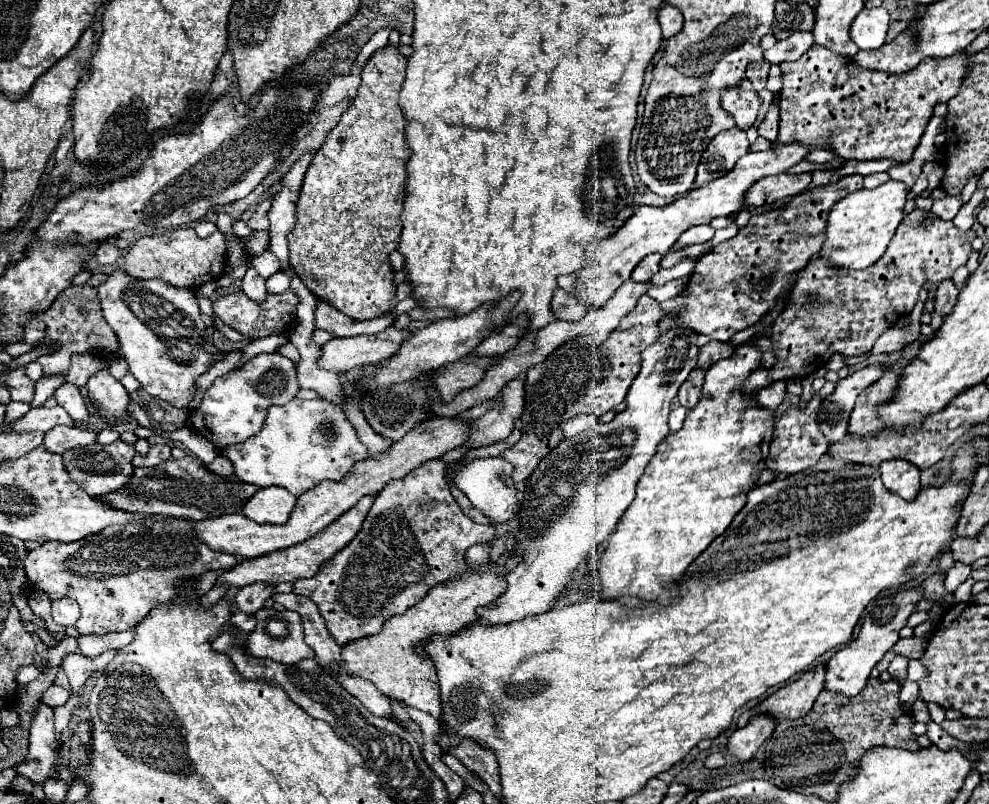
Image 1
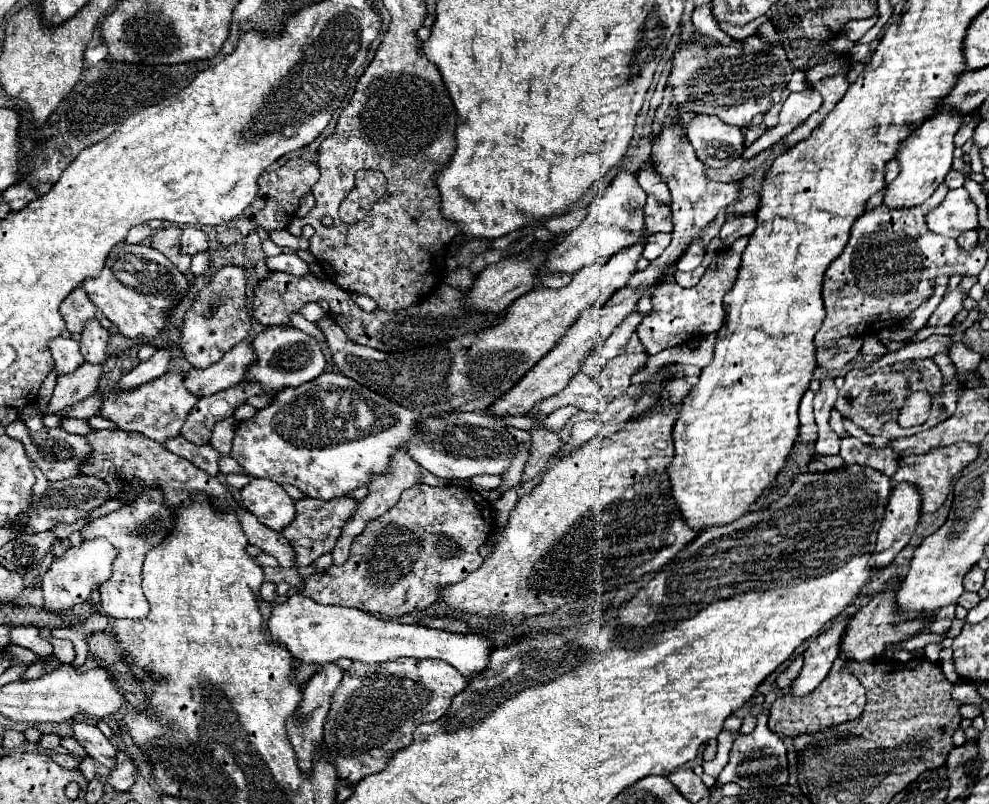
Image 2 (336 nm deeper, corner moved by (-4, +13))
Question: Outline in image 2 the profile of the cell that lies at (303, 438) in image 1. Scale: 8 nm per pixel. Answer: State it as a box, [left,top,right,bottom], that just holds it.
[230,372,518,500]

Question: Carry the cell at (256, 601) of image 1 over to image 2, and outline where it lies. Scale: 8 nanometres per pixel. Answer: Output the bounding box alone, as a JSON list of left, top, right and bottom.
[282,496,358,566]

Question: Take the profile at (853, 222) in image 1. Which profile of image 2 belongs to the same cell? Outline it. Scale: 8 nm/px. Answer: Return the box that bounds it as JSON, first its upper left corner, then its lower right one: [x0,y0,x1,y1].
[882,108,962,208]

